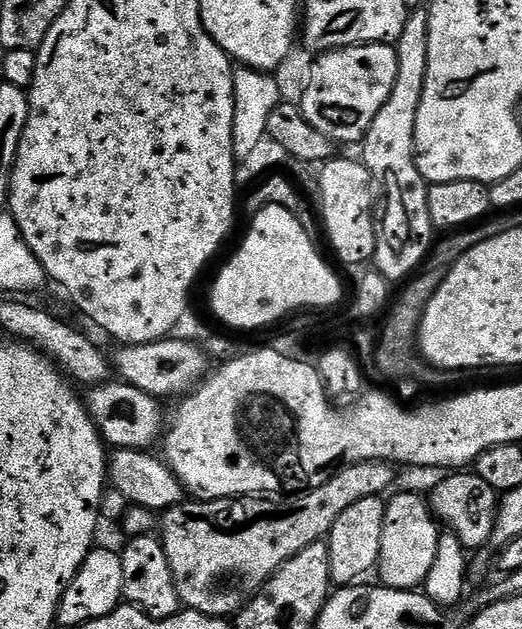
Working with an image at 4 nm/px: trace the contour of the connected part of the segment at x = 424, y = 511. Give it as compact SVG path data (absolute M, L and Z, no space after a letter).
M393 492L390 497L385 500L383 538L379 542L375 572L381 575L380 583L386 588L398 588L404 592L417 590L430 573L443 532L422 495Z

